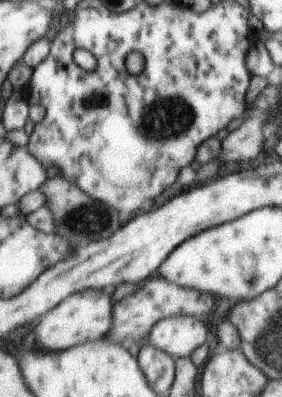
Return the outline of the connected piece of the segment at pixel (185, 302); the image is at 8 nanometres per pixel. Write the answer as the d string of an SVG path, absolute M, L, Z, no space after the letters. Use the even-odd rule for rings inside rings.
M162 276L152 277L146 279L136 293L116 302L114 305L114 325L106 338L112 337L115 342L123 344L126 348L133 347L135 344L140 346L149 337L154 325L158 325L160 321L179 315L202 318L202 315L208 315L212 311L212 307L214 307L212 293L170 283Z

